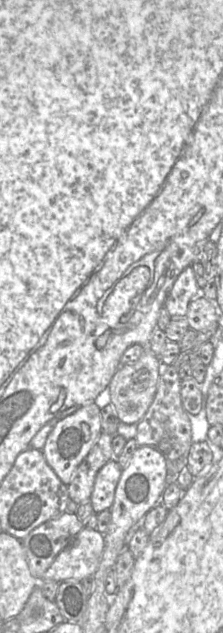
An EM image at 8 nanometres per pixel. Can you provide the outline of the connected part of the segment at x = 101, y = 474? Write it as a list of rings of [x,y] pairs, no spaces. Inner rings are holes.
[[[111,460],[98,471],[90,497],[95,513],[111,508],[122,470],[116,460]]]

